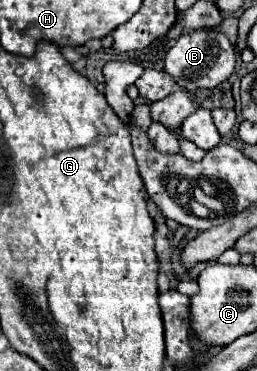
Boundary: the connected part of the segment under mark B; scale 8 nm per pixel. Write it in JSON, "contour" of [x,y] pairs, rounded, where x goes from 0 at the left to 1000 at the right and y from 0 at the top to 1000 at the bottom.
{"contour":[[[844,78],[829,84],[743,84],[704,94],[681,121],[642,148],[642,197],[673,208],[681,229],[696,240],[759,251],[767,240],[837,240],[868,218],[891,213],[891,202],[914,186],[914,132],[899,111]]]}

